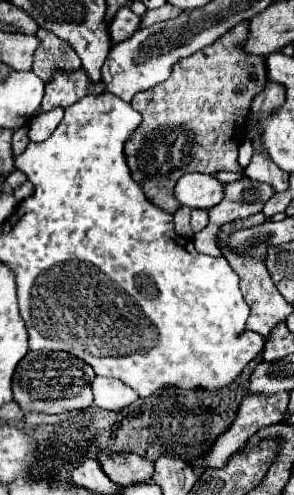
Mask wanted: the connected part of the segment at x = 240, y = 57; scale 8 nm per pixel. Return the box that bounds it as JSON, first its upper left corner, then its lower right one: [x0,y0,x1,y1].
[124,21,266,213]

